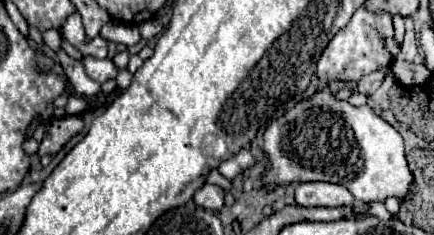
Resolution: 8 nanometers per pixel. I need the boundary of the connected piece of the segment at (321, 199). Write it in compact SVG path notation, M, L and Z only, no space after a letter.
M302 182L296 188L296 204L300 206L352 206L354 196L346 186L330 182Z

